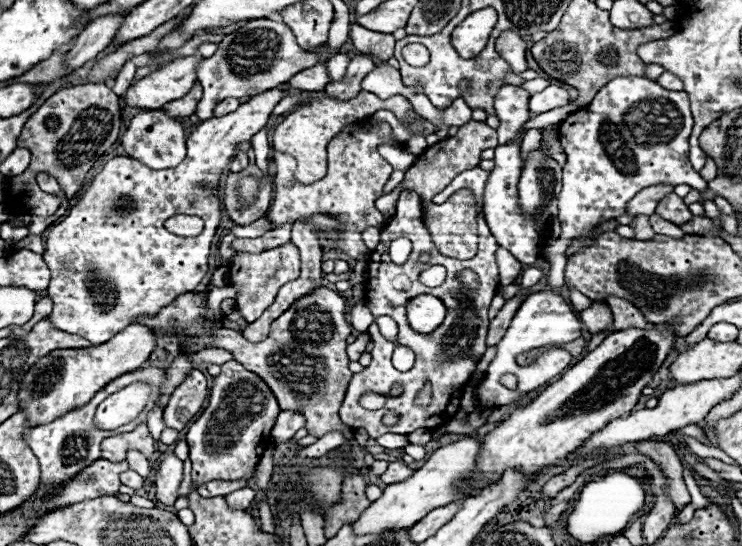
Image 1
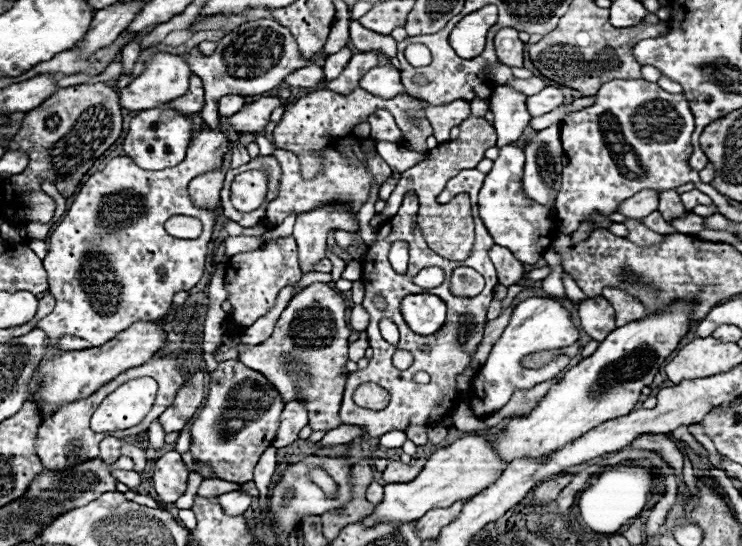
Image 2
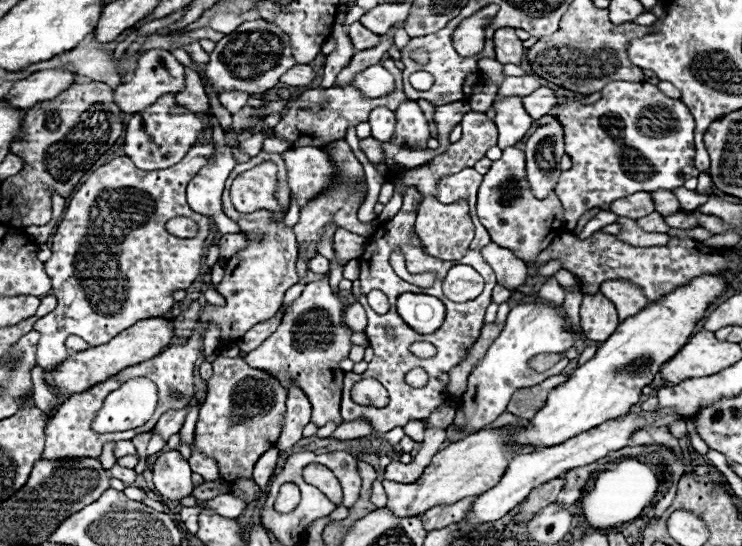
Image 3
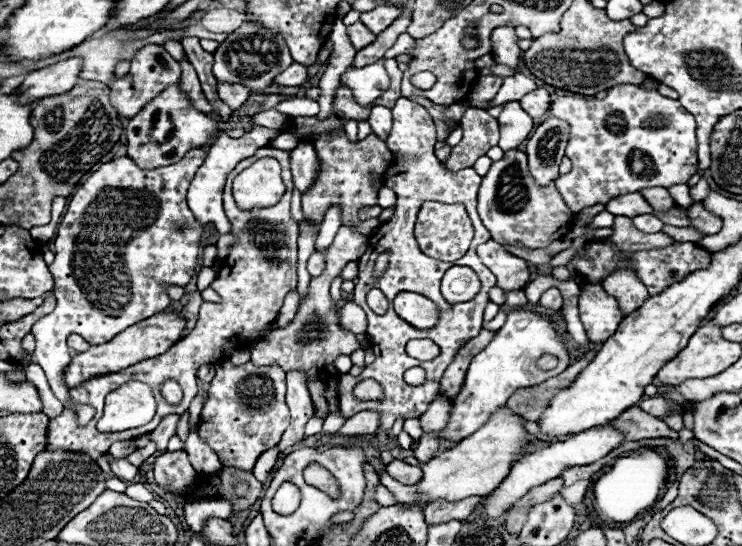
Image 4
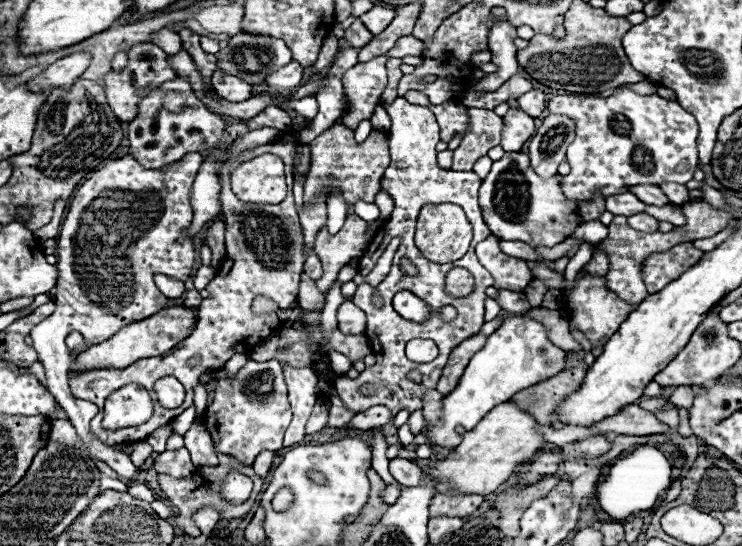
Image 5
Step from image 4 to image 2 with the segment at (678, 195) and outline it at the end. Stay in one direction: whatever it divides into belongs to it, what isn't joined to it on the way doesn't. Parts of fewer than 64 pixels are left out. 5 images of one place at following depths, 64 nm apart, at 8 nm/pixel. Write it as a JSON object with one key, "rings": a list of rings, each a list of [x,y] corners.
{"rings":[[[690,190],[690,192],[686,192],[686,194],[682,194],[680,196],[682,198],[682,202],[684,202],[684,206],[688,206],[690,210],[696,206],[696,204],[706,204],[706,206],[710,206],[712,204],[712,200],[704,194],[704,192],[700,192],[700,190]]]}

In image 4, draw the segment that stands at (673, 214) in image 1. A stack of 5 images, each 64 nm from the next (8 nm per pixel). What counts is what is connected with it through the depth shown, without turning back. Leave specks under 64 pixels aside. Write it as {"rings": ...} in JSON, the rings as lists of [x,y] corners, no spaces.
{"rings":[[[648,188],[648,190],[640,190],[640,192],[652,204],[652,208],[658,212],[666,212],[666,210],[676,206],[676,202],[672,200],[672,196],[666,188]]]}

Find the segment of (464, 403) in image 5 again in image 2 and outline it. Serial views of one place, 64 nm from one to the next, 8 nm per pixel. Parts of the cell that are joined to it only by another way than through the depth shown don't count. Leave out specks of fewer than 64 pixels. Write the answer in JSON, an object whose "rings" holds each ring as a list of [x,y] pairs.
{"rings":[[[532,296],[524,302],[520,302],[514,308],[514,312],[510,316],[510,324],[506,326],[502,338],[494,344],[486,364],[472,380],[470,410],[474,412],[474,416],[482,418],[482,414],[490,416],[490,414],[498,412],[500,406],[504,406],[510,400],[514,388],[528,390],[544,380],[552,380],[570,364],[570,358],[560,354],[554,360],[550,360],[546,366],[542,366],[538,370],[528,370],[528,368],[520,366],[520,360],[526,354],[540,352],[540,350],[552,350],[552,348],[564,348],[564,346],[574,344],[576,340],[578,340],[578,326],[572,322],[572,314],[562,306],[562,302],[558,298]]]}

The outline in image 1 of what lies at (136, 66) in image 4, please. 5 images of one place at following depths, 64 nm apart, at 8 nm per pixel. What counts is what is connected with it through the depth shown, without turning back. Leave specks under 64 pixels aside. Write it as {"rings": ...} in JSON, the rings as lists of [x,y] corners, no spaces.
{"rings":[[[188,56],[176,58],[174,62],[160,66],[150,76],[130,86],[128,92],[124,94],[124,102],[128,106],[158,110],[168,100],[186,96],[196,82],[196,68],[200,62],[202,56]]]}

